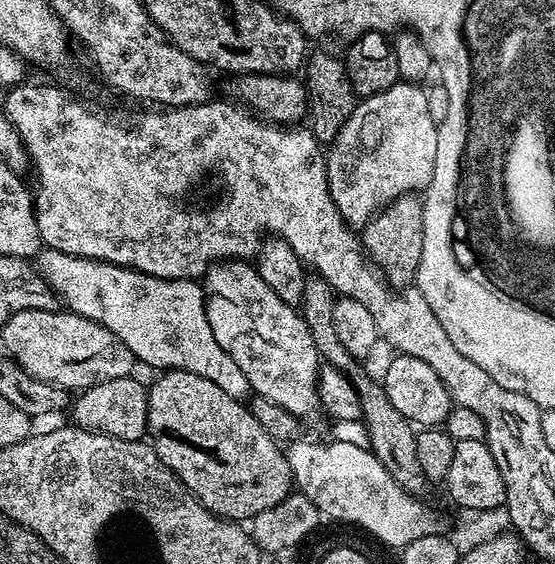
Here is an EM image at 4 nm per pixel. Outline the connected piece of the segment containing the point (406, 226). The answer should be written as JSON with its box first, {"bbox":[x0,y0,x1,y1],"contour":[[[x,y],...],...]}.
{"bbox":[360,193,425,289],"contour":[[[412,193],[402,195],[400,199],[394,199],[387,207],[373,216],[367,222],[367,226],[362,228],[360,234],[360,242],[364,248],[364,252],[376,268],[382,271],[384,279],[391,287],[396,289],[408,288],[418,276],[420,261],[425,257],[424,249],[424,233],[423,233],[423,200],[418,194]]]}

